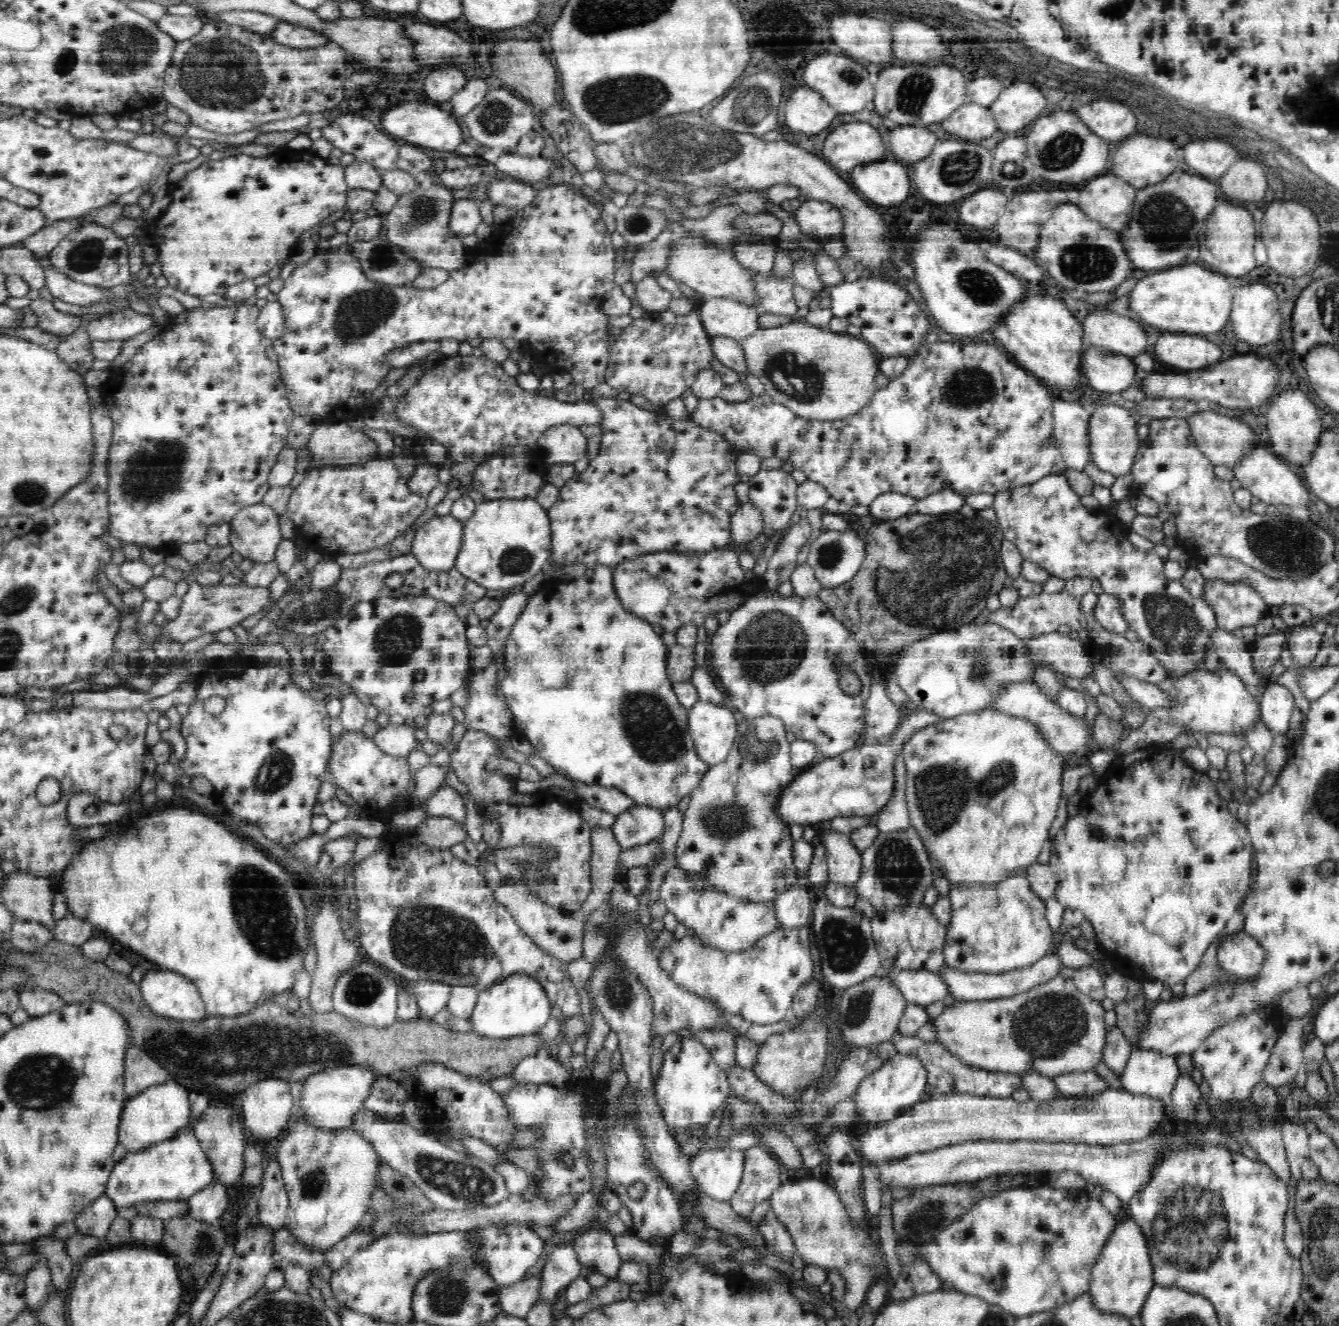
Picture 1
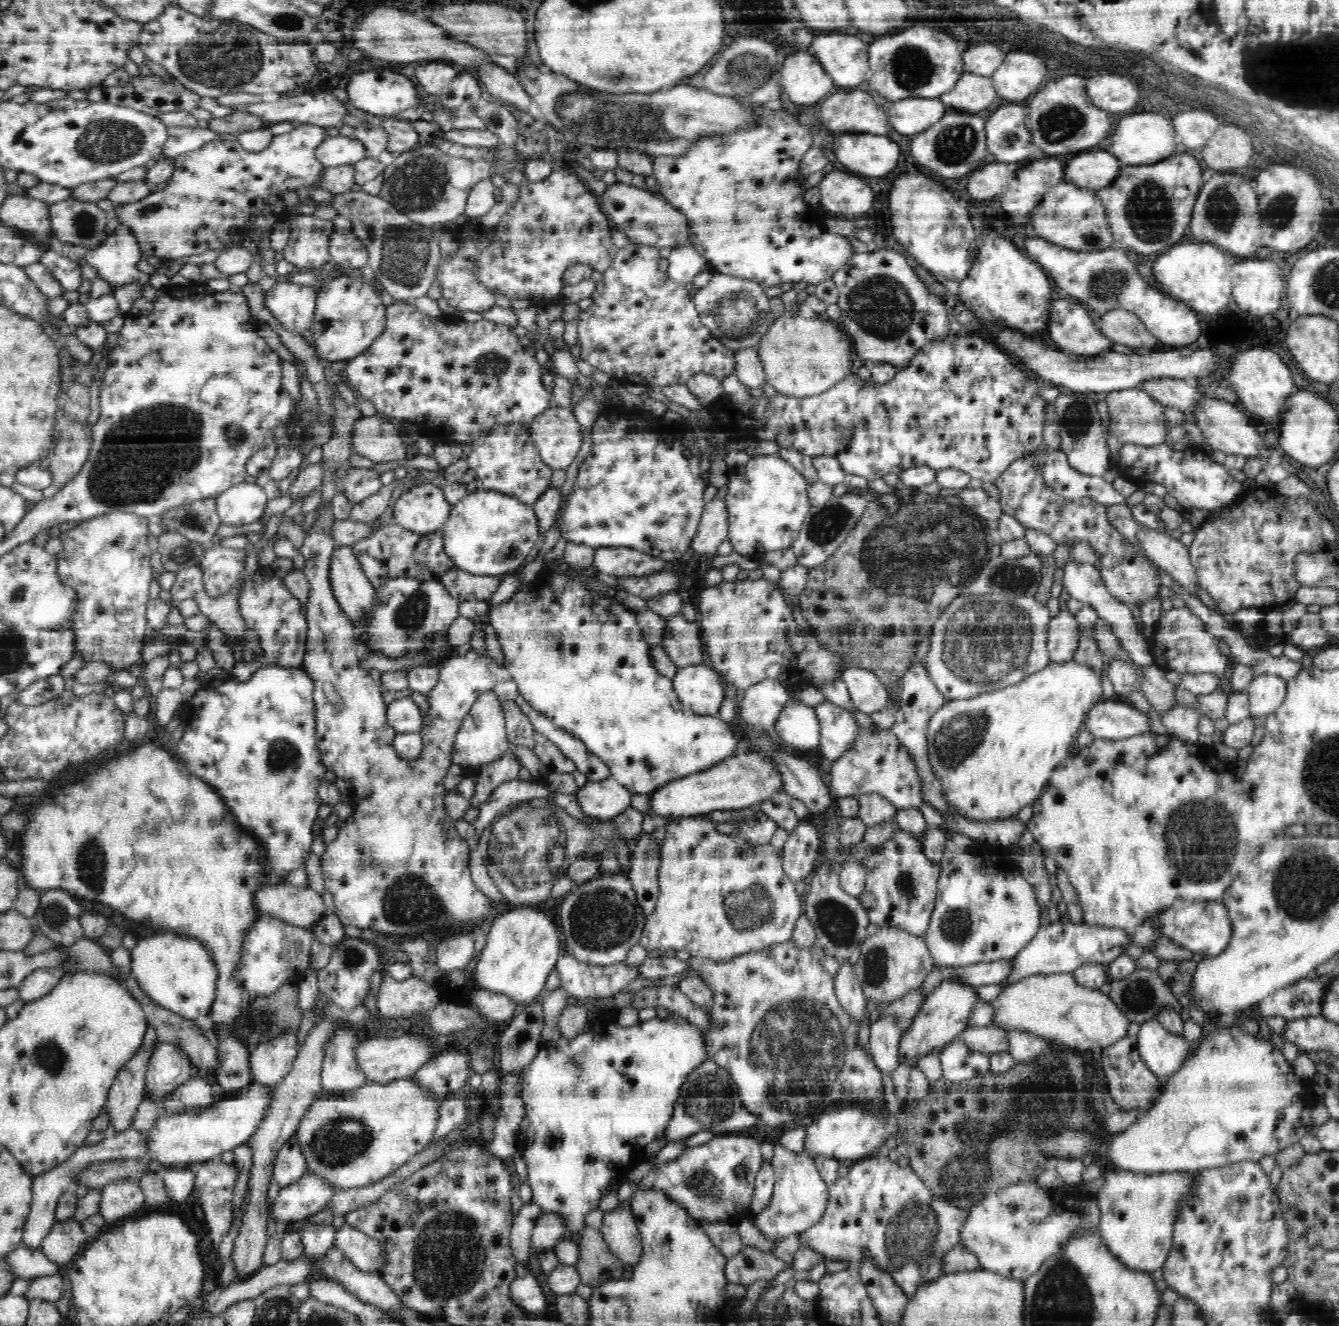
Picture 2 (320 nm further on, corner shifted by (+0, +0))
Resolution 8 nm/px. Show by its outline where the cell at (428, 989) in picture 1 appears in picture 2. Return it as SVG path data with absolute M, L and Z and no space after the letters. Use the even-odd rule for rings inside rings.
M470 936L452 937L444 940L436 948L436 963L444 973L464 967L474 956L474 941Z

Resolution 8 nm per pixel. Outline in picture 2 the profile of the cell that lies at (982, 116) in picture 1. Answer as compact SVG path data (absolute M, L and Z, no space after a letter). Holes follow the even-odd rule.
M963 72L958 84L948 93L944 93L940 101L946 108L976 114L987 109L996 100L996 89L991 76L980 76Z

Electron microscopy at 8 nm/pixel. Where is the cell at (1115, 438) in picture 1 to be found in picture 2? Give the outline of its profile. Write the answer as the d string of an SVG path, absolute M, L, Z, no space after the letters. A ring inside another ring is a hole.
M1143 388L1108 393L1105 401L1110 408L1112 432L1118 434L1122 444L1153 447L1166 443L1168 424L1164 416L1165 406L1154 400Z

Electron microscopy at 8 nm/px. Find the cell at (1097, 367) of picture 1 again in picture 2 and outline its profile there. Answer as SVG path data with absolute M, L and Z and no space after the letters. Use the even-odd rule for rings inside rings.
M1056 298L1050 310L1049 339L1073 356L1096 358L1112 352L1113 342L1092 323L1086 306Z

